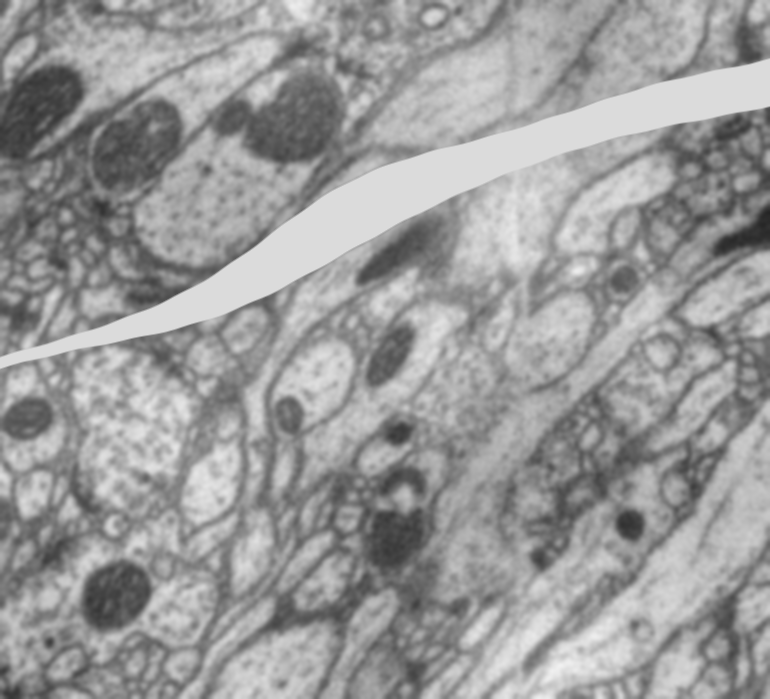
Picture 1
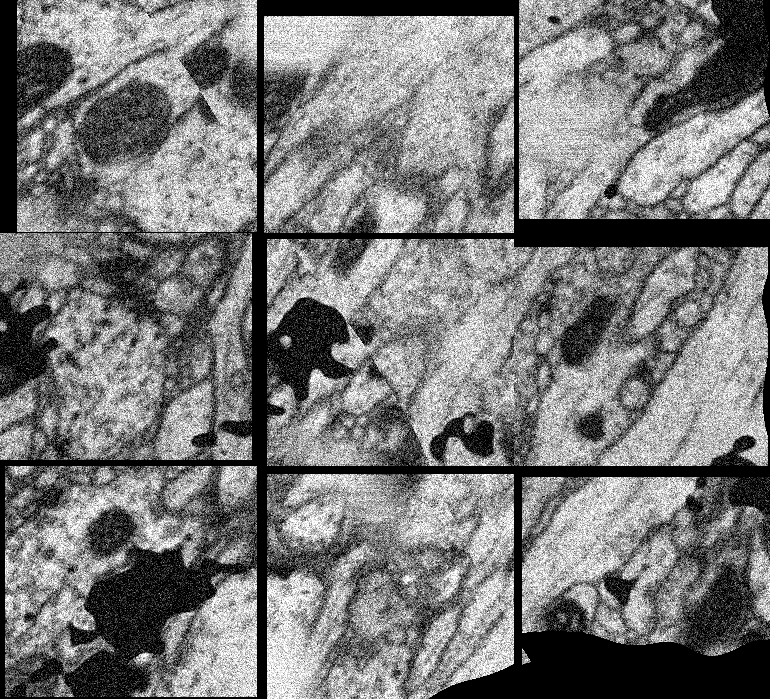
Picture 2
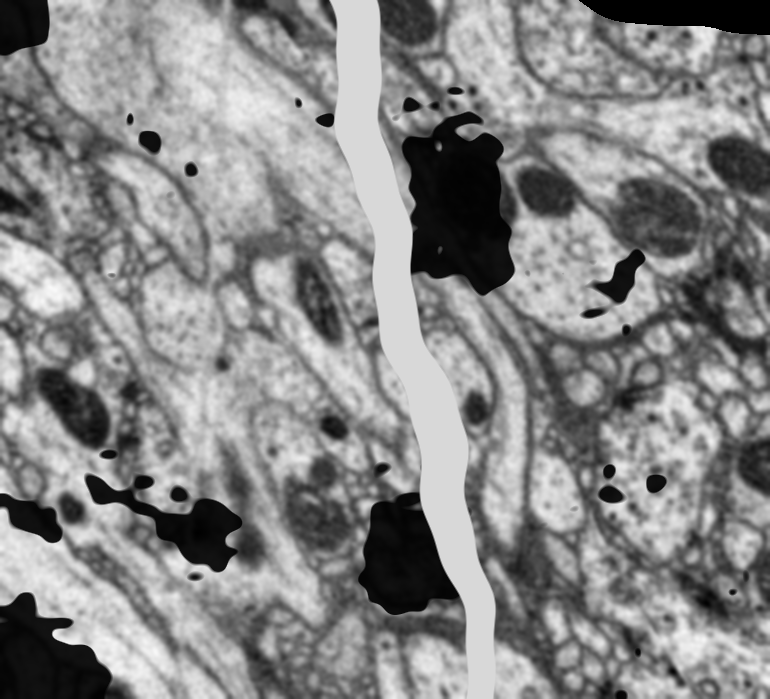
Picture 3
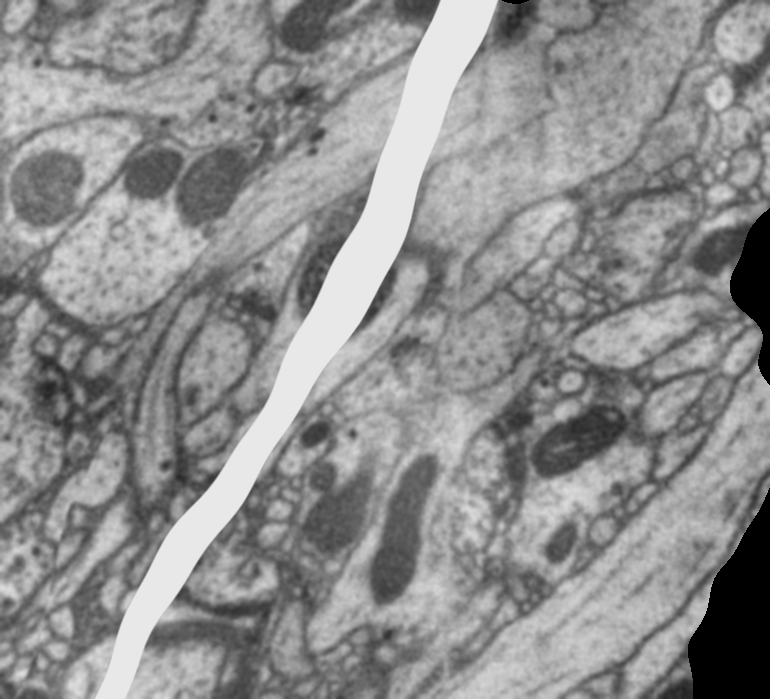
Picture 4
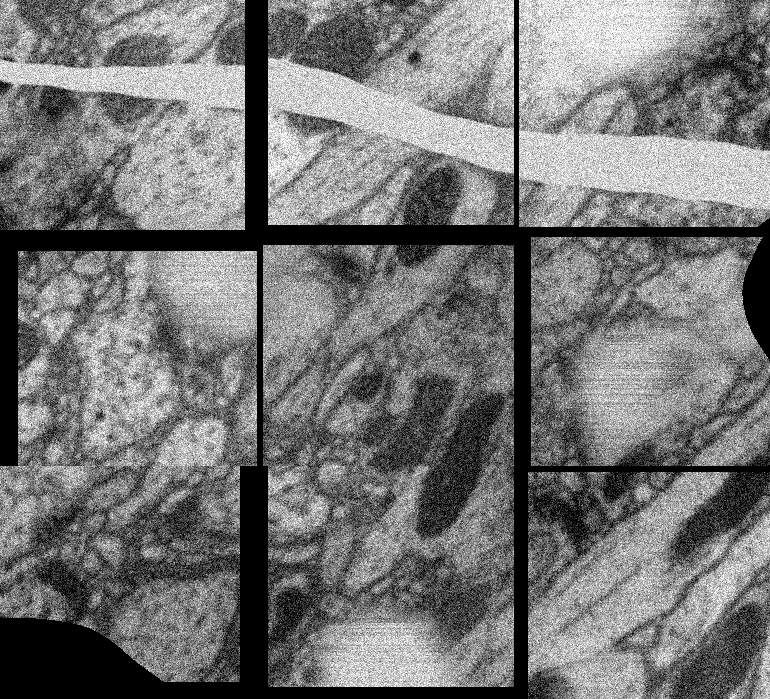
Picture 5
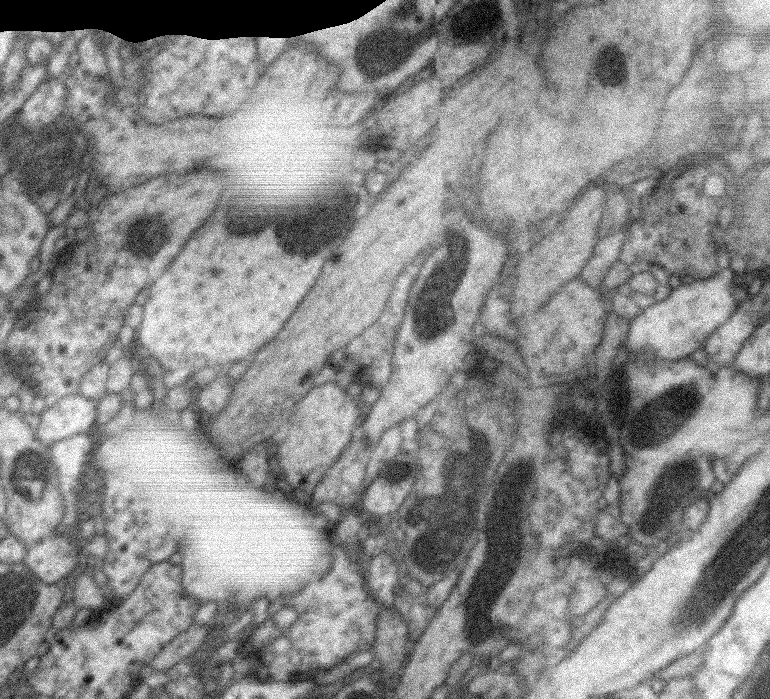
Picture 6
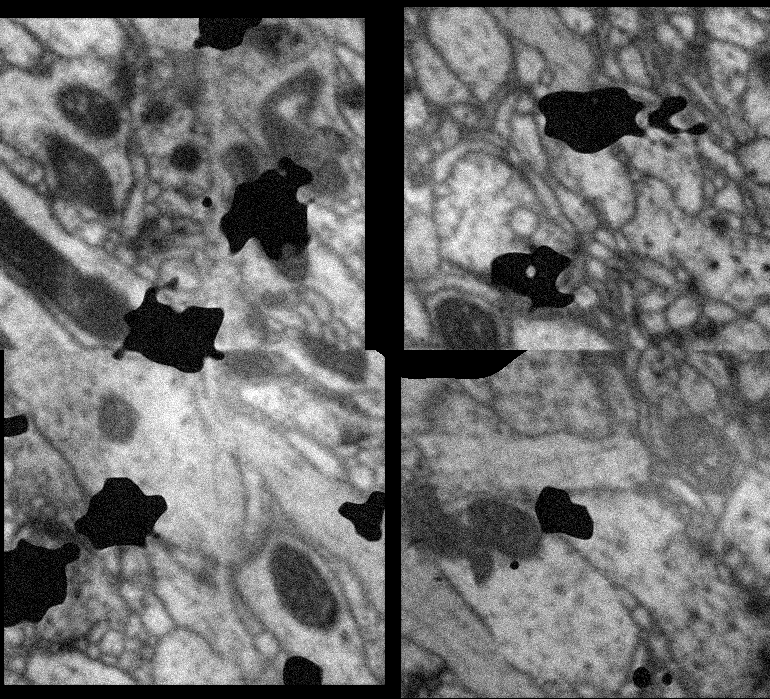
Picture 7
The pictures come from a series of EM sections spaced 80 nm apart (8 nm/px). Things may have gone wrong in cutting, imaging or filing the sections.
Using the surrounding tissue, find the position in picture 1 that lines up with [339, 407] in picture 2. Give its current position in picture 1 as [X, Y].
[351, 468]

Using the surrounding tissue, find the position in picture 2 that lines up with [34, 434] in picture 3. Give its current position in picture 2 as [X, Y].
[632, 351]

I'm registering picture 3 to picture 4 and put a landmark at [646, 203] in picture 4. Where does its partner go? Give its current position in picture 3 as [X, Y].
[49, 149]

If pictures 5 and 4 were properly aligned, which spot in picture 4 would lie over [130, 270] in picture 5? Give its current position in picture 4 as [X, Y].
[18, 335]

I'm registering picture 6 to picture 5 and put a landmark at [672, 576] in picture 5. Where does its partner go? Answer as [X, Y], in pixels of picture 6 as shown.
[720, 599]

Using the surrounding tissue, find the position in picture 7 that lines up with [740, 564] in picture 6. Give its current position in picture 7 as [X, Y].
[28, 265]

